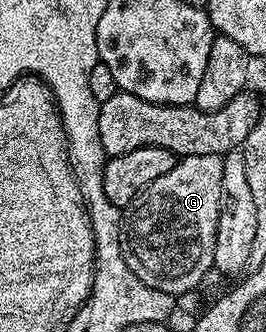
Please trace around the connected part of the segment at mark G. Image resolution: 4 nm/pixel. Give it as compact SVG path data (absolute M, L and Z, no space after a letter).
M216 154L208 156L179 157L172 172L164 172L160 180L148 184L130 205L125 207L122 216L122 251L124 260L148 288L168 292L175 296L194 290L202 282L206 273L214 270L214 253L216 252L216 228L222 211L222 177L224 164Z

